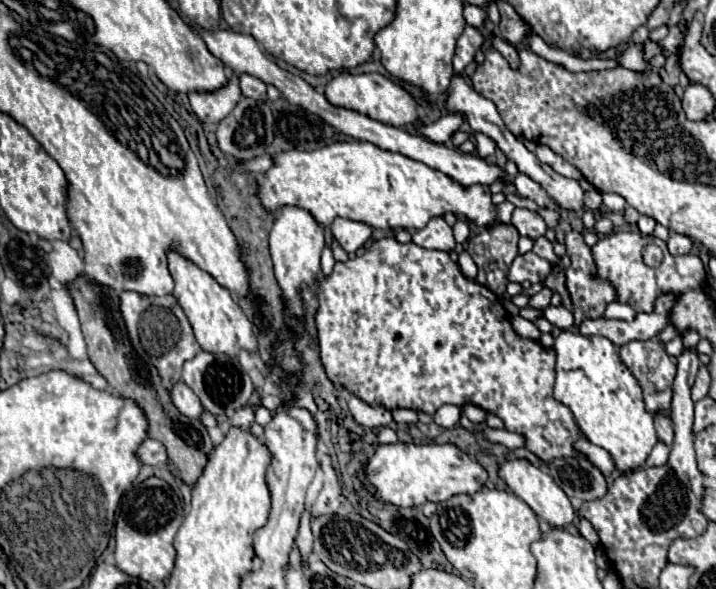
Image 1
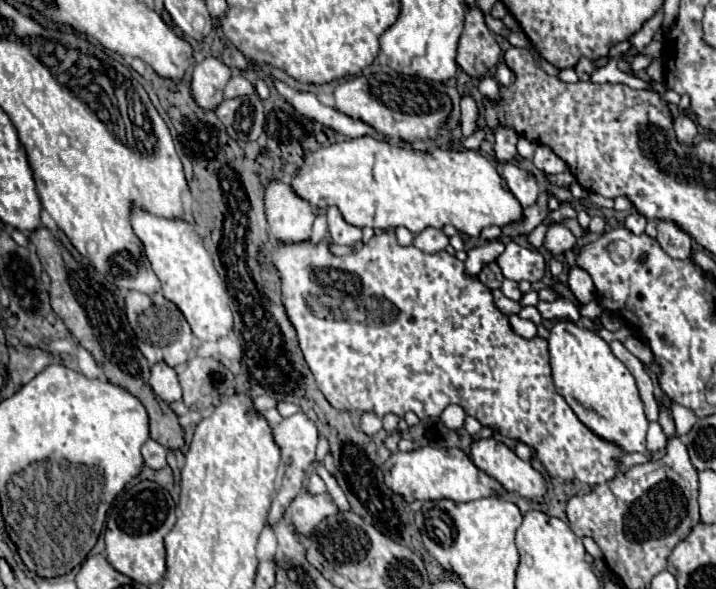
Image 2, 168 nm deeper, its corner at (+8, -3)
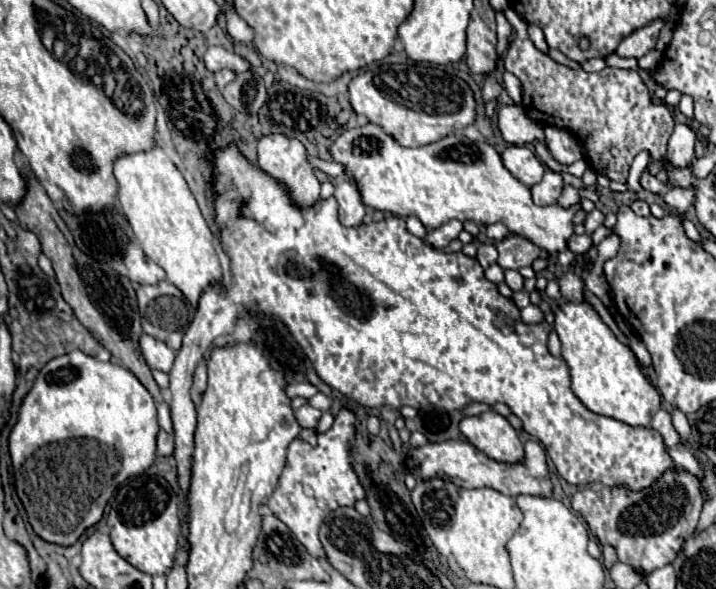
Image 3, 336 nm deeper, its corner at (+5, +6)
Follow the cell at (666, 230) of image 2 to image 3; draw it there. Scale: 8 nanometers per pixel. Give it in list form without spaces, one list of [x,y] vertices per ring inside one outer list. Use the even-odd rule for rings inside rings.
[[[671,189],[671,191],[665,193],[663,201],[667,203],[669,211],[683,221],[685,219],[685,213],[689,211],[689,207],[693,203],[691,201],[691,189]]]

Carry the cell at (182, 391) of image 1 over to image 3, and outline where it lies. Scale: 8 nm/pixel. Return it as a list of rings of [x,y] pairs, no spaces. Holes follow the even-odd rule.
[[[143,335],[141,337],[141,349],[143,349],[143,357],[151,369],[157,369],[163,373],[171,371],[173,361],[175,361],[175,351],[169,349],[163,341],[157,341],[149,335]]]

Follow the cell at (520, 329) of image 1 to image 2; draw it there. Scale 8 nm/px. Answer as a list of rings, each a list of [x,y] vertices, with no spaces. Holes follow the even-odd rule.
[[[510,316],[510,324],[512,324],[512,330],[522,336],[522,338],[534,338],[536,336],[536,324],[532,324],[530,320],[522,320],[520,316]]]

